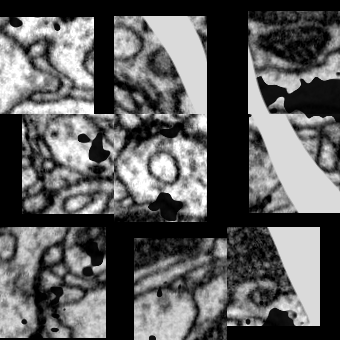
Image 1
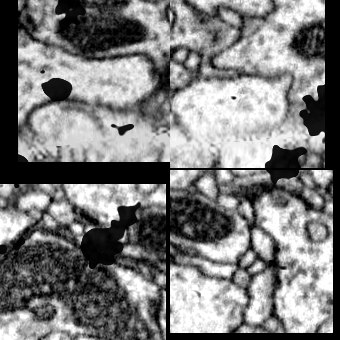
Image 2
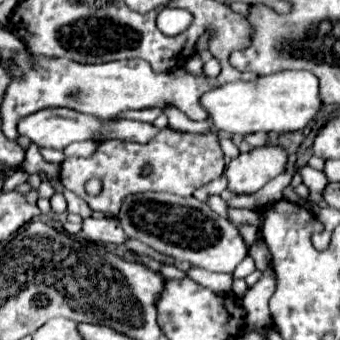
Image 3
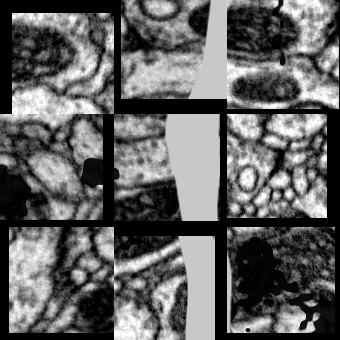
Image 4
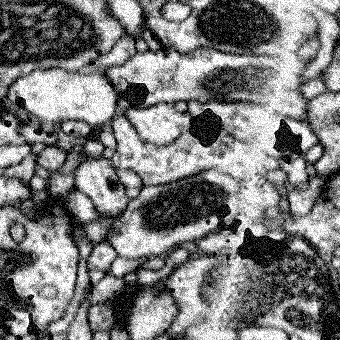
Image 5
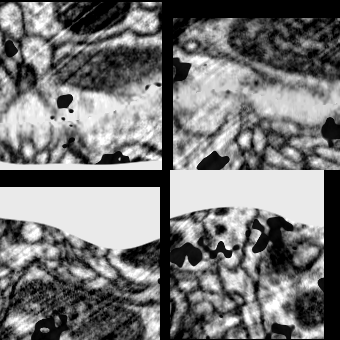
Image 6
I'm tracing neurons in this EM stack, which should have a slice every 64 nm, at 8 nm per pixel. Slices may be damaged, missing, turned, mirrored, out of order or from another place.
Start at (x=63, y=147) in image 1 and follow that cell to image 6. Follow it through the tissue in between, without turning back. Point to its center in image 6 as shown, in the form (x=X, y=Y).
(x=227, y=224)

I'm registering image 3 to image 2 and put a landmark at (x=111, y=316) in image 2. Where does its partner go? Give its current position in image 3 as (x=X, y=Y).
(x=106, y=304)

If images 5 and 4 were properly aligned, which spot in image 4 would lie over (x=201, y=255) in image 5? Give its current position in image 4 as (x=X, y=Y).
(x=171, y=274)

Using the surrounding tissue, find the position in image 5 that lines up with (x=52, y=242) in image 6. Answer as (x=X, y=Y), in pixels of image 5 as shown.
(x=281, y=214)

